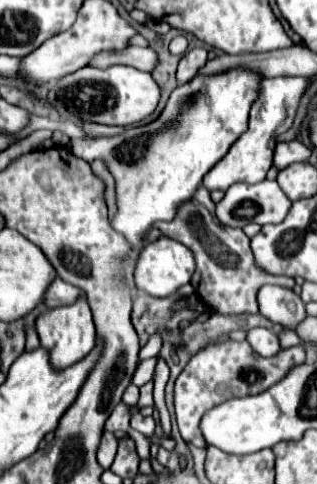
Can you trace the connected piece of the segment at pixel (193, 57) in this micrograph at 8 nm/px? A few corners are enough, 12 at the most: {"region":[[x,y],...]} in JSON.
{"region":[[207,49],[187,51],[177,69],[183,85],[193,79],[207,61]]}

